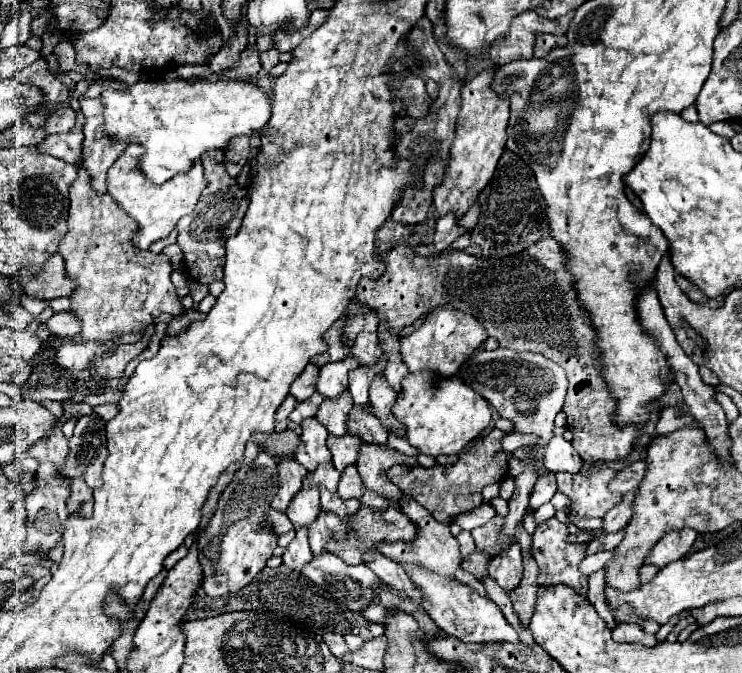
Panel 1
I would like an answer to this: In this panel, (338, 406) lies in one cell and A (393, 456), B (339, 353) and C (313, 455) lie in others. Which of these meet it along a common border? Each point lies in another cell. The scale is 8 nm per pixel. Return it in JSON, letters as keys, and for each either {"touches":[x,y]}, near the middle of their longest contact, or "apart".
{"A":"apart","B":"apart","C":{"touches":[322,425]}}

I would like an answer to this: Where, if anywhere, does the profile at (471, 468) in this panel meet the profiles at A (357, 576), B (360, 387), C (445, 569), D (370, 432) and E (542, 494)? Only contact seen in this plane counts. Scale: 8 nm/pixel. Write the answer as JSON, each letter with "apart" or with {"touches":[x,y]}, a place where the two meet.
{"A":"apart","B":"apart","C":{"touches":[425,509]},"D":"apart","E":"apart"}

